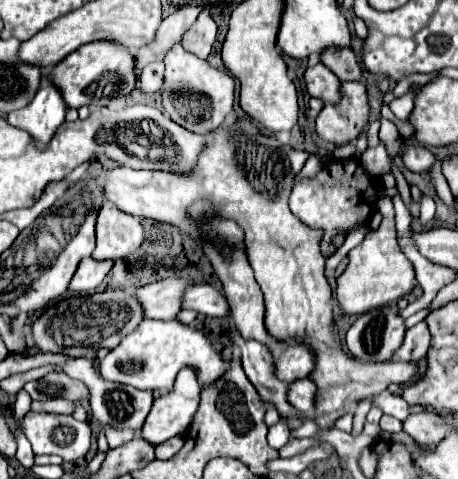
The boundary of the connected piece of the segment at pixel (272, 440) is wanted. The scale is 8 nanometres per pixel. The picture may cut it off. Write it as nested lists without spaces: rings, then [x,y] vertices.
[[[274,424],[270,430],[268,430],[268,444],[272,446],[272,448],[276,448],[276,450],[280,450],[286,442],[288,442],[288,438],[290,438],[290,432],[288,432],[288,428],[284,428],[284,424]]]

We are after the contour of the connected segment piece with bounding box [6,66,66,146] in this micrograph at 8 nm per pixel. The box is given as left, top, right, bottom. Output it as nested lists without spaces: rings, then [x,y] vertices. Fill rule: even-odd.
[[[48,66],[44,72],[44,80],[40,84],[40,92],[34,96],[32,104],[24,108],[24,112],[8,114],[8,122],[12,126],[24,128],[36,140],[36,146],[46,146],[52,138],[52,132],[64,122],[66,104],[60,88],[48,78],[54,66]]]

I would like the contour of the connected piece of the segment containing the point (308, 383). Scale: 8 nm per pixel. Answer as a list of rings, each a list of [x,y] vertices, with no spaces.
[[[308,378],[304,380],[296,380],[290,384],[290,390],[288,390],[288,402],[294,406],[294,408],[300,408],[300,412],[304,414],[314,414],[314,408],[316,408],[316,384]]]

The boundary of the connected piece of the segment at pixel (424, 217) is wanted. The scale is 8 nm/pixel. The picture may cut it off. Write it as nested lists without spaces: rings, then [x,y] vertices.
[[[422,196],[422,206],[420,206],[420,224],[422,224],[424,230],[428,230],[430,222],[434,220],[434,212],[436,212],[434,200],[428,198],[428,196]]]

